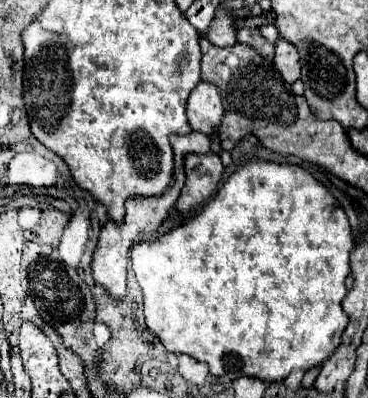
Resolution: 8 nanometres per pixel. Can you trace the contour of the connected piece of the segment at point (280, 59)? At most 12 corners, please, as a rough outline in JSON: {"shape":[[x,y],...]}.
{"shape":[[283,39],[275,45],[273,65],[283,81],[299,79],[299,53]]}

